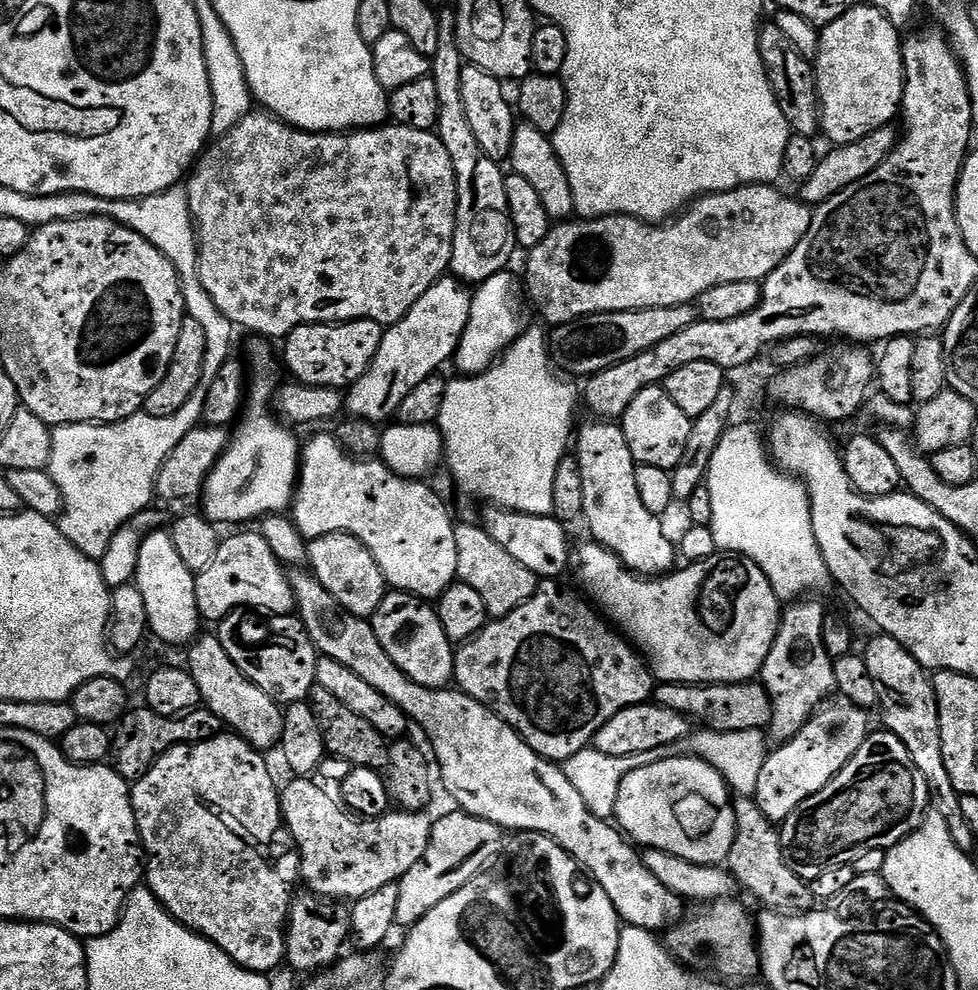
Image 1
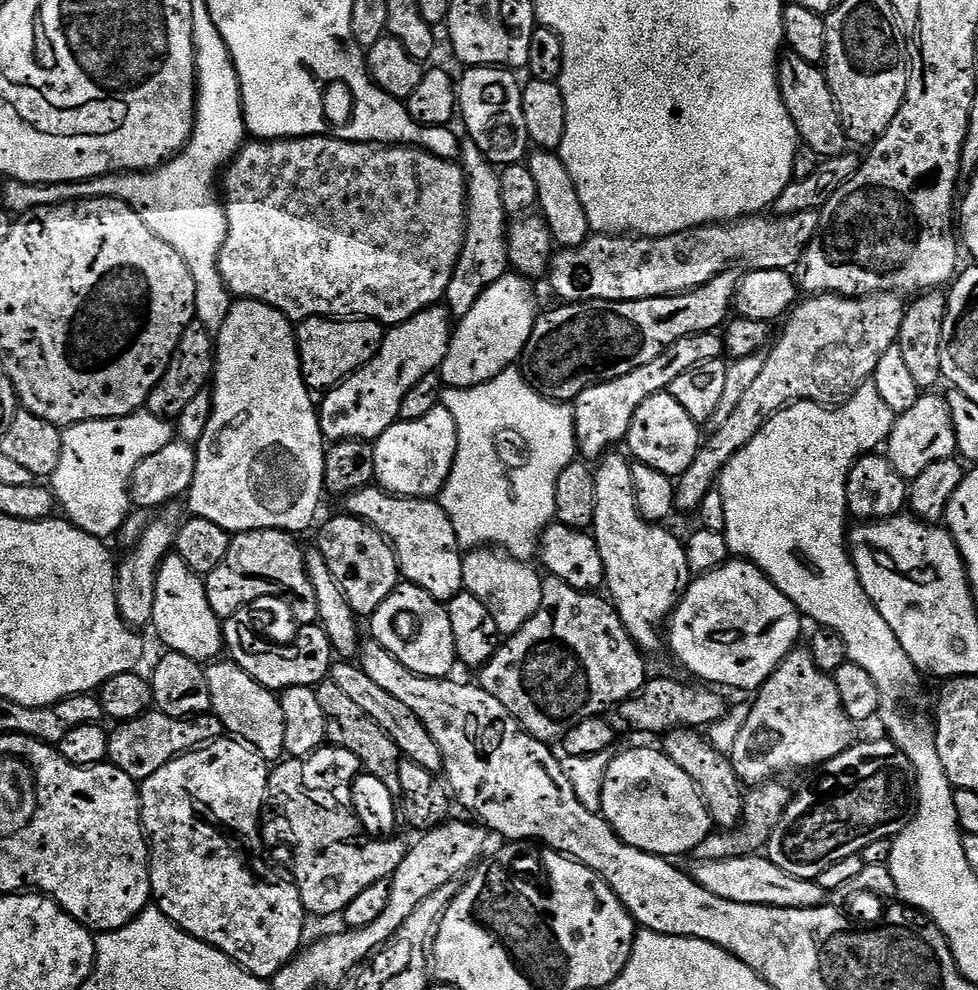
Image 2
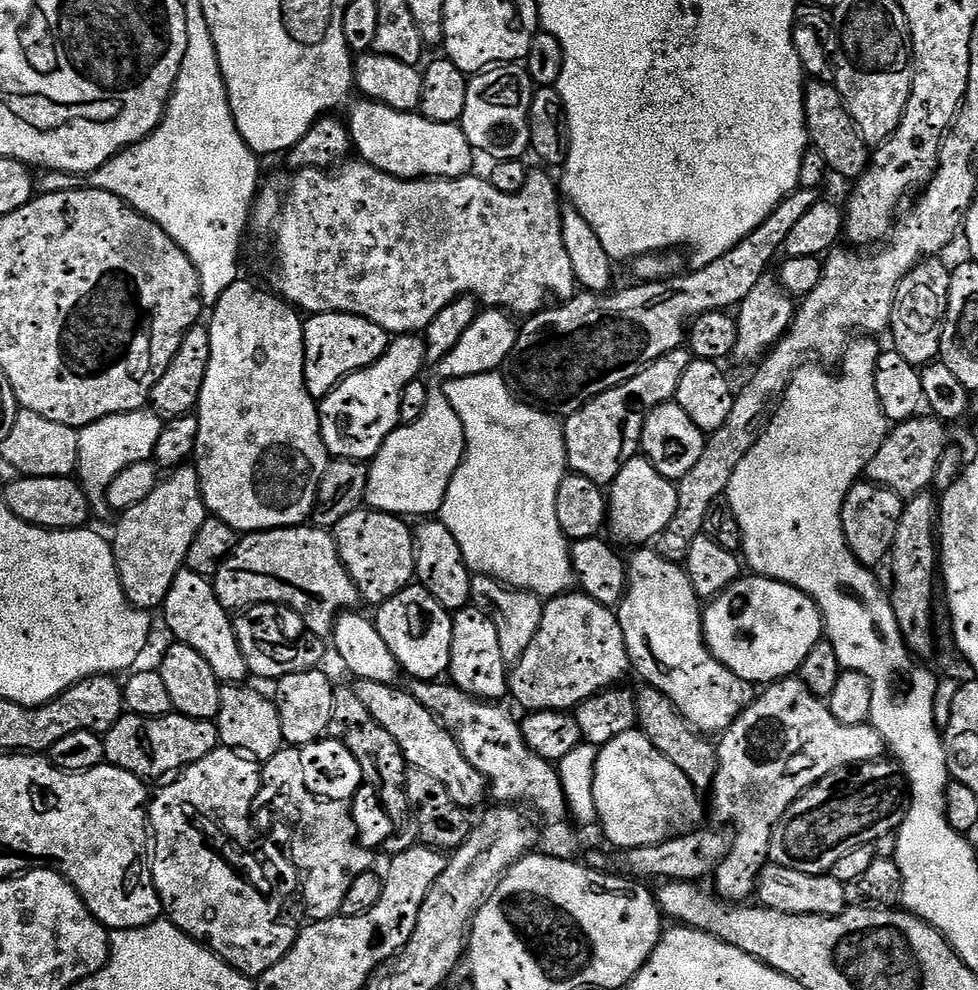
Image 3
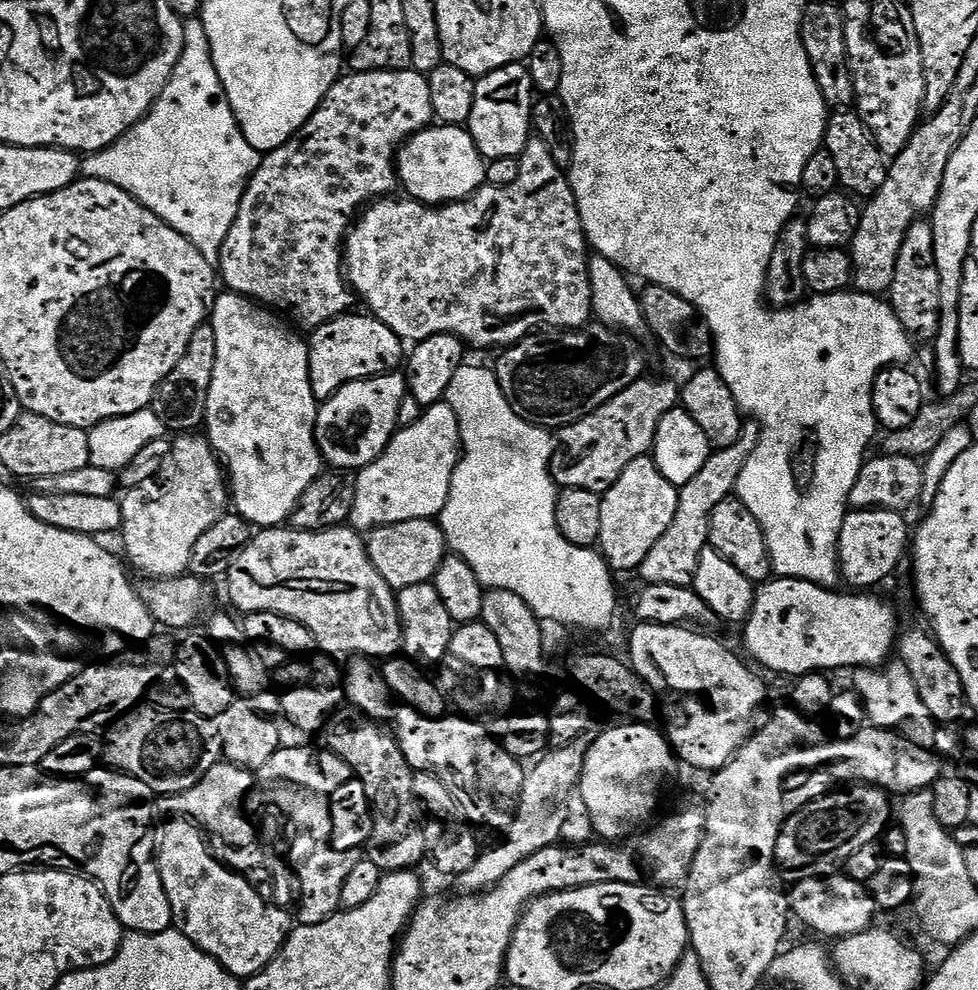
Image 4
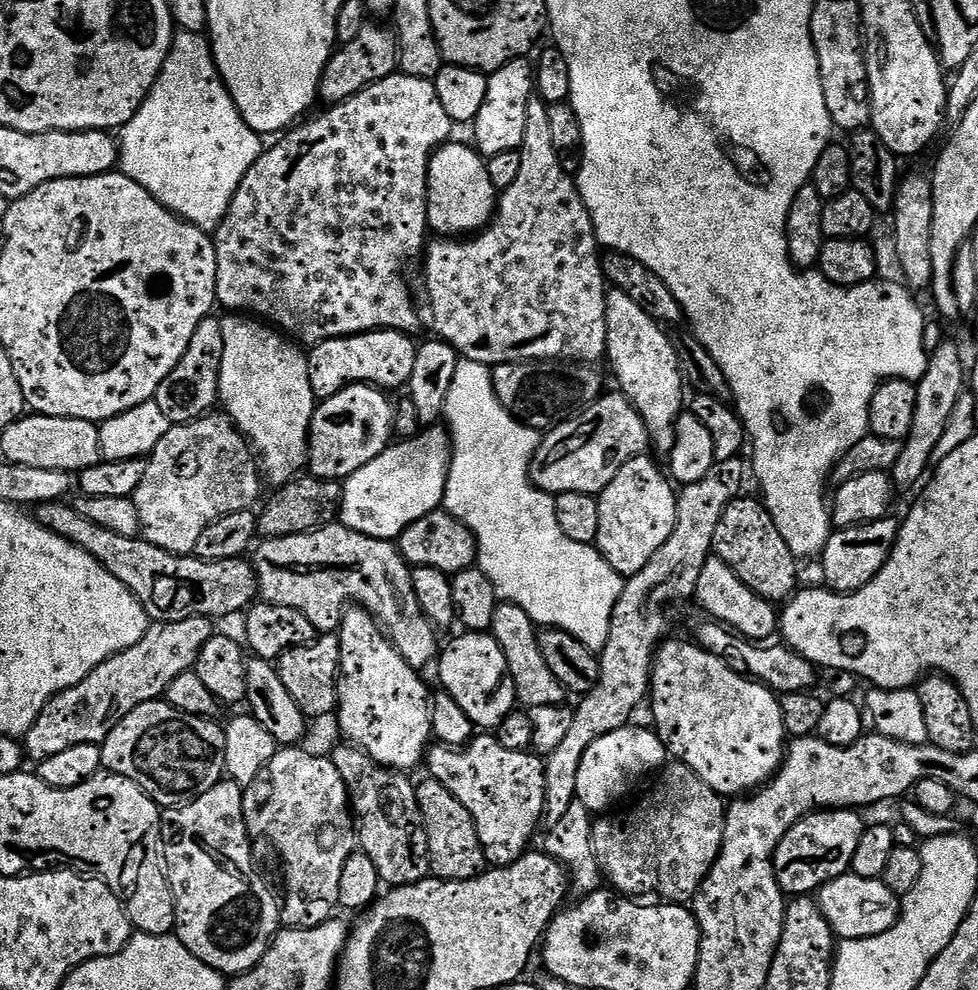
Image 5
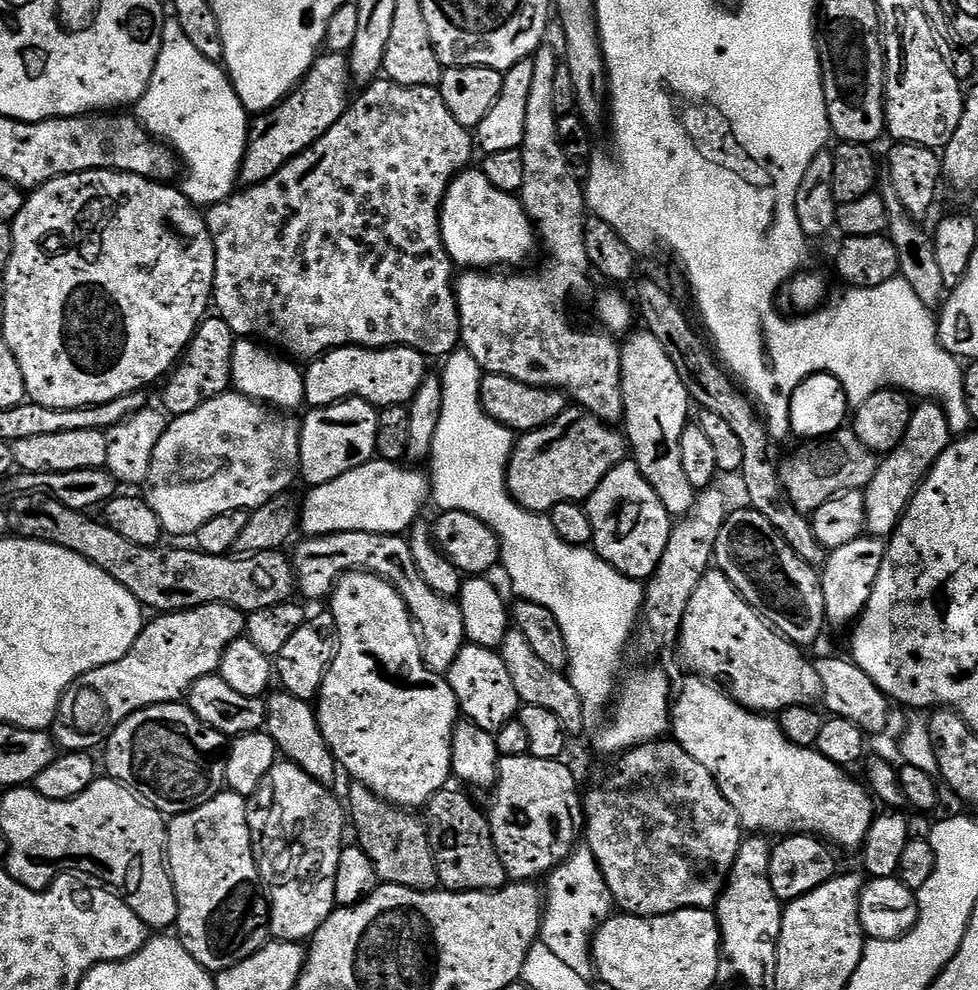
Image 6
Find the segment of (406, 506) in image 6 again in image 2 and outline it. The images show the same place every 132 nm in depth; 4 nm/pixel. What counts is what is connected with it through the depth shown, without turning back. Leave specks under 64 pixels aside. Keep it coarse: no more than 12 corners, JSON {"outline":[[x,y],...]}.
{"outline":[[444,407],[391,424],[374,442],[375,483],[439,497],[458,450]]}

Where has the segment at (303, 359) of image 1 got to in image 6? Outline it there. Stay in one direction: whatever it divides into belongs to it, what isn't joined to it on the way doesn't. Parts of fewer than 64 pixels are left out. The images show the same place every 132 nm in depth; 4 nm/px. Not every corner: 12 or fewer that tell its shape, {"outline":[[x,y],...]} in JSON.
{"outline":[[333,348],[303,369],[304,404],[411,404],[413,348]]}

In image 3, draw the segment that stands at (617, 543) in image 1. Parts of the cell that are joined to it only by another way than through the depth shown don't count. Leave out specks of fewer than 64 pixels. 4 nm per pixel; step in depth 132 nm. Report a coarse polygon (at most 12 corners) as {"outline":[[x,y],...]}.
{"outline":[[627,557],[628,659],[693,728],[723,733],[750,685],[704,641],[687,571]]}

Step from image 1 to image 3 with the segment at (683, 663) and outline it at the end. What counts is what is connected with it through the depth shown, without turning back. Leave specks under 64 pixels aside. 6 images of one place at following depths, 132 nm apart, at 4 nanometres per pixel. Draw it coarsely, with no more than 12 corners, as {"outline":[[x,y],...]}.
{"outline":[[745,575],[703,609],[708,649],[750,686],[795,677],[824,616]]}

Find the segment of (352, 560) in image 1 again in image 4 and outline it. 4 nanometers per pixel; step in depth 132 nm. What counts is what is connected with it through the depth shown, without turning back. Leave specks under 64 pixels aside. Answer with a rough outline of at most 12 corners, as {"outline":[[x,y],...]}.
{"outline":[[435,519],[373,528],[370,562],[394,590],[435,581],[450,552]]}

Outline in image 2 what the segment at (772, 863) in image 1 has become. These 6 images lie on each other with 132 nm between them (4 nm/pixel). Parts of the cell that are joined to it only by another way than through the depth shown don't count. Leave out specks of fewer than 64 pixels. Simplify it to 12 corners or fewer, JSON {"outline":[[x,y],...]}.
{"outline":[[675,728],[662,751],[700,791],[713,825],[735,828],[746,788],[729,753]]}

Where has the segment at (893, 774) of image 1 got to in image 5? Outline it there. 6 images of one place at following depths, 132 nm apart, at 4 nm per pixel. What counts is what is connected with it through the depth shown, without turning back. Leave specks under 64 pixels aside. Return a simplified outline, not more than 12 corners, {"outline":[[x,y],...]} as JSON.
{"outline":[[859,811],[803,816],[772,865],[792,898],[851,869]]}

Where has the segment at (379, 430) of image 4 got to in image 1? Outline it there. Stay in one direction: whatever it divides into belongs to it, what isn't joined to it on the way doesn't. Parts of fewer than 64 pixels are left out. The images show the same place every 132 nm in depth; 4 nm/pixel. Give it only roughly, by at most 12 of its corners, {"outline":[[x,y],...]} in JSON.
{"outline":[[445,274],[385,331],[347,415],[391,421],[440,372],[470,320]]}

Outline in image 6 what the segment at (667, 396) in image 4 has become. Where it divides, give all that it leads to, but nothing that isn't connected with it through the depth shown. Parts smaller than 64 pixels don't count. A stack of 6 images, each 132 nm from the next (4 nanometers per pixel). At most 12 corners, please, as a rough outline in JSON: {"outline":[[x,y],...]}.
{"outline":[[579,406],[515,441],[508,492],[584,502],[629,452]]}

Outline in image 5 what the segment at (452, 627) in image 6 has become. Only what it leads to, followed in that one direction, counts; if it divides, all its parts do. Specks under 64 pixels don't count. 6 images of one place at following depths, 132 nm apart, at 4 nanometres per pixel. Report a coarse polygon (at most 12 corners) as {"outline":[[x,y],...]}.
{"outline":[[337,522],[257,547],[265,604],[317,633],[349,606],[411,668],[442,651],[393,541]]}

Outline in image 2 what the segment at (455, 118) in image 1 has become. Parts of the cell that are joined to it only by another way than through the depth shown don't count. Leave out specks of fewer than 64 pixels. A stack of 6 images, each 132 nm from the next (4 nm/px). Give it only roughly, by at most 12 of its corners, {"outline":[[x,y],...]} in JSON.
{"outline":[[465,139],[464,244],[443,303],[473,309],[509,271],[497,169]]}

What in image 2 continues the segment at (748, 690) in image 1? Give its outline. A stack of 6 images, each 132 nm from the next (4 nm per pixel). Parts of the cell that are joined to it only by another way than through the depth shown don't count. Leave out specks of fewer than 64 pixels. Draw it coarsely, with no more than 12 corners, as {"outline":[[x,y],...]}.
{"outline":[[649,679],[619,705],[634,731],[707,730],[726,703],[715,687]]}

